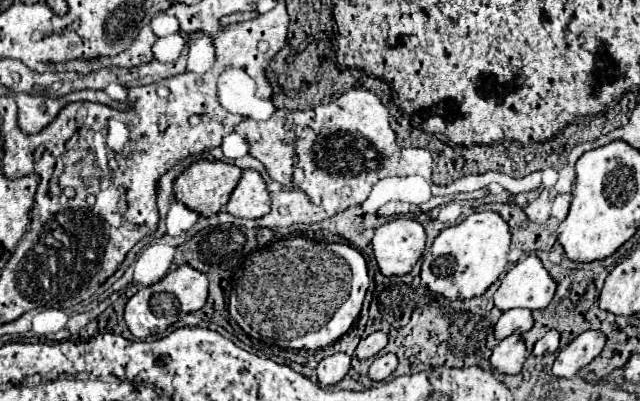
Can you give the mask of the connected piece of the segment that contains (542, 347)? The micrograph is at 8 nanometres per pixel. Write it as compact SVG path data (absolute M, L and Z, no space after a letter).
M548 330L544 338L540 338L532 350L534 356L542 356L542 354L550 354L556 352L560 346L560 332L558 330Z

